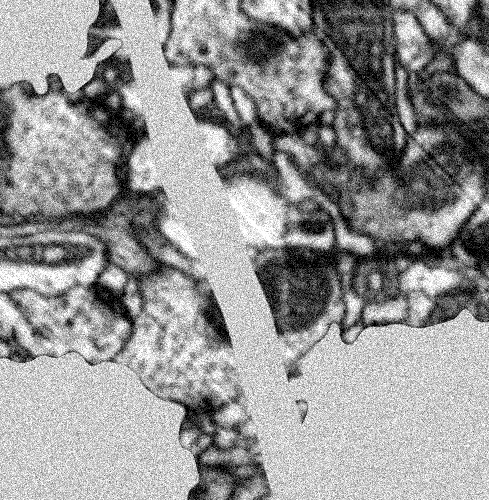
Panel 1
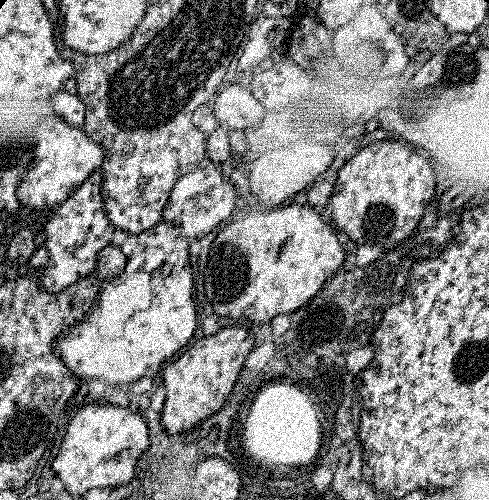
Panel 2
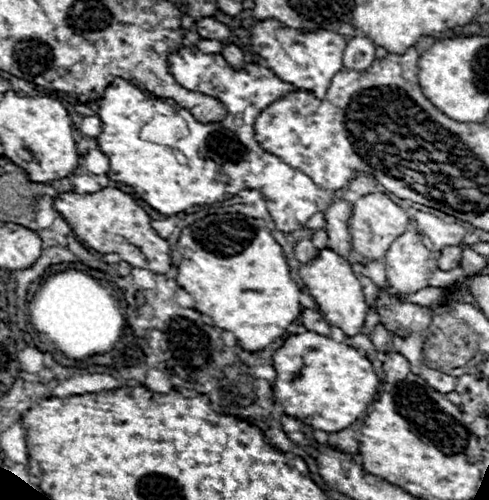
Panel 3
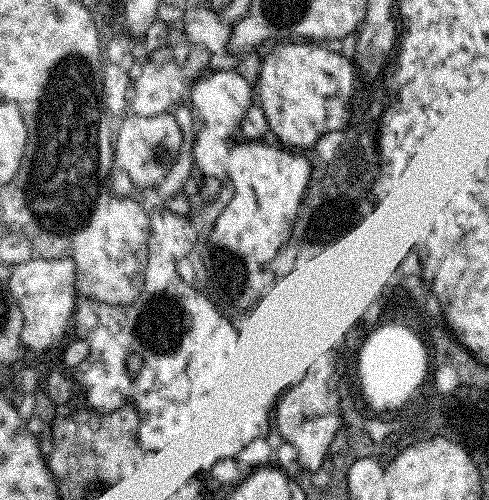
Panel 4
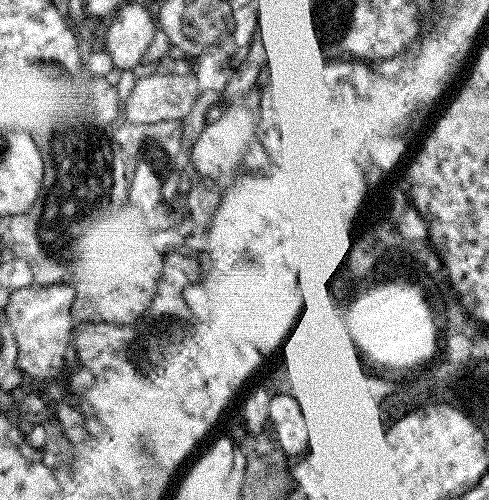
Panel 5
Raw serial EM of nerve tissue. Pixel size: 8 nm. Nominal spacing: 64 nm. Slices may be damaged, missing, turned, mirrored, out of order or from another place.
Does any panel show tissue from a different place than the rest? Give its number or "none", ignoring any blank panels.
1

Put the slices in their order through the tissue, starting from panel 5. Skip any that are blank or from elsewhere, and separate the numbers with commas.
5, 4, 3, 2

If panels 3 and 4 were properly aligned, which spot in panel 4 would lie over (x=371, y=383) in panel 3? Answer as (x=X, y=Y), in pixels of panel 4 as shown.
(x=287, y=52)

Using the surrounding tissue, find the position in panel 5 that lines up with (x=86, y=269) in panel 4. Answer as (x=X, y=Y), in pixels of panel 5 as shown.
(x=86, y=296)

